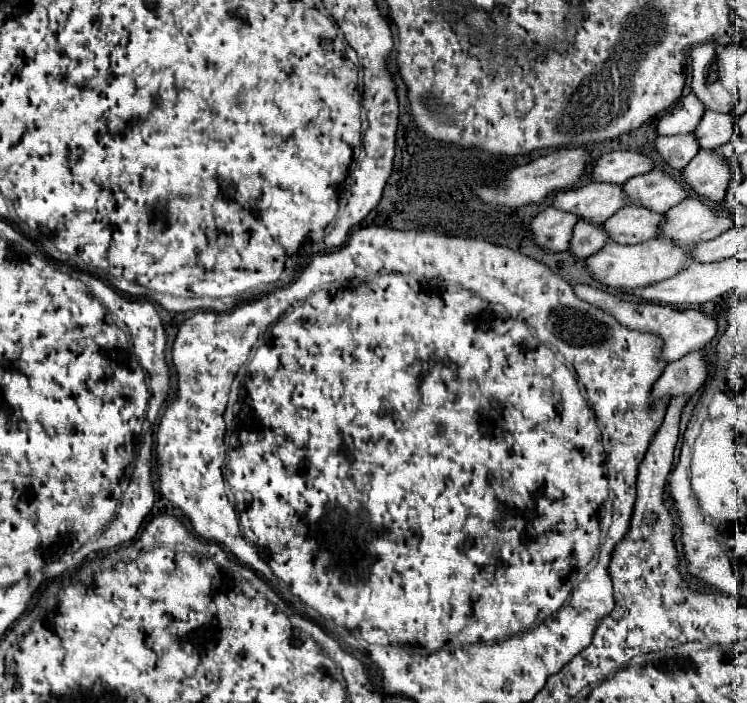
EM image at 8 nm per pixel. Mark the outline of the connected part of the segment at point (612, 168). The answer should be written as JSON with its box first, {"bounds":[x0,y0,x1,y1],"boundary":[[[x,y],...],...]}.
{"bounds":[590,151,654,183],"boundary":[[[612,151],[602,155],[592,167],[590,175],[602,183],[626,183],[636,175],[644,175],[654,169],[654,161],[636,151]]]}

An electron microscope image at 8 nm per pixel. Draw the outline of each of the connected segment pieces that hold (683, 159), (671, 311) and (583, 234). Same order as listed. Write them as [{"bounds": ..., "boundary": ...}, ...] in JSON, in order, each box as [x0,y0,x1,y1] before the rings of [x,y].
[{"bounds":[656,133,698,169],"boundary":[[[694,133],[686,135],[670,135],[670,137],[658,137],[656,139],[656,149],[662,155],[662,159],[674,167],[674,169],[684,169],[690,159],[698,153],[698,139]]]},{"bounds":[574,285,718,361],"boundary":[[[574,285],[574,293],[580,299],[586,299],[588,303],[594,303],[596,307],[602,307],[604,311],[614,315],[624,327],[658,333],[664,339],[664,359],[666,361],[674,361],[674,359],[680,359],[694,349],[702,349],[706,343],[710,343],[710,339],[718,331],[716,319],[698,311],[698,309],[676,309],[676,307],[662,305],[662,303],[652,303],[652,301],[638,301],[638,303],[624,301],[616,293],[596,289],[596,287],[590,287],[590,285]]]},{"bounds":[570,219,610,257],"boundary":[[[584,219],[584,221],[578,221],[574,227],[570,251],[576,257],[588,257],[588,255],[594,255],[596,251],[600,251],[608,241],[610,241],[610,237],[608,237],[606,229],[602,229],[602,225],[590,223]]]}]

